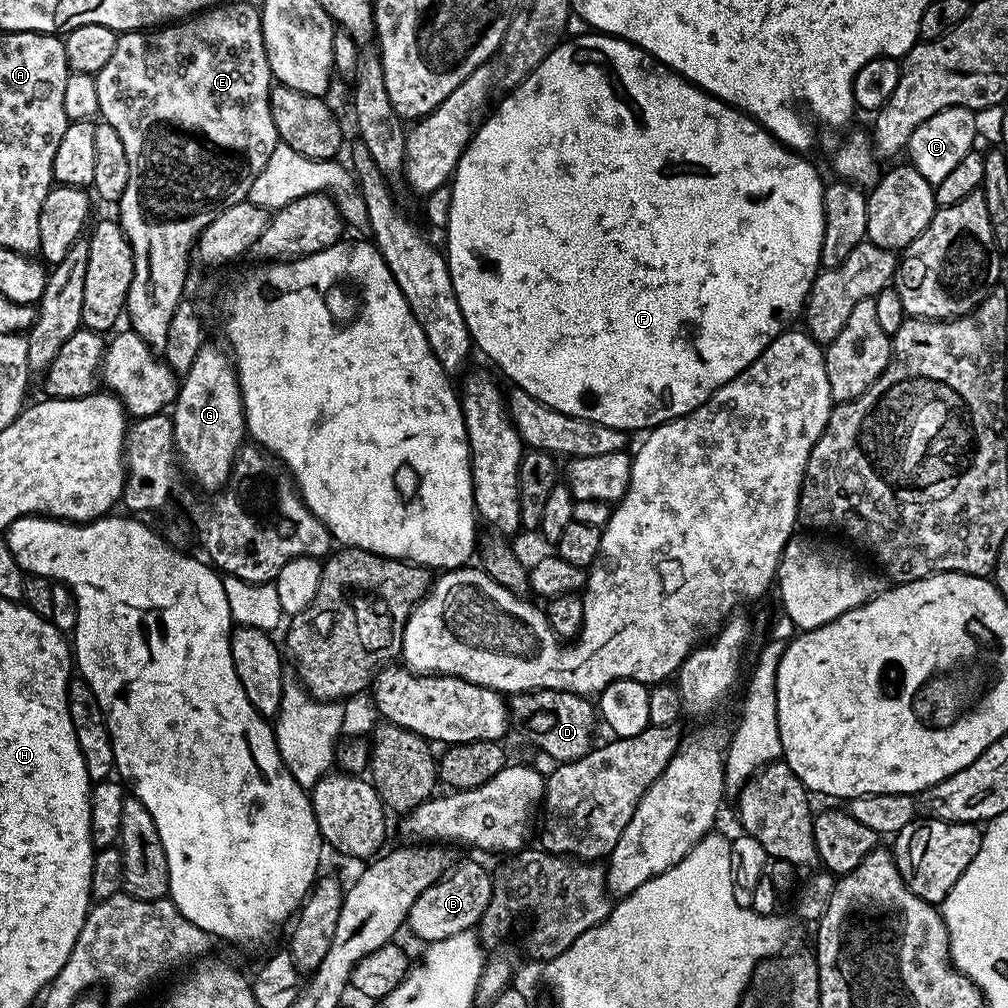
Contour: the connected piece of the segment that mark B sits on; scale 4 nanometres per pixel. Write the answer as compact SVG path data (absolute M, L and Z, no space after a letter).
M464 860L459 864L460 861L437 884L422 890L414 906L410 906L410 914L406 921L407 931L412 931L418 939L424 940L423 942L473 931L479 925L486 906L490 906L493 873L487 872L476 860Z

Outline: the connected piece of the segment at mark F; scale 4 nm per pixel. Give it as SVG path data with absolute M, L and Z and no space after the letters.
M588 34L592 36L576 36L565 39L538 67L531 72L519 86L507 93L508 97L496 108L496 113L489 115L475 129L472 141L460 155L460 161L456 164L455 173L450 181L452 201L450 202L450 218L446 235L448 235L448 250L446 257L450 278L453 280L454 294L458 306L461 307L462 317L465 319L472 343L477 349L481 348L506 375L512 379L511 383L517 388L526 390L538 402L558 410L562 414L570 414L574 418L586 418L590 422L598 422L602 426L620 428L623 432L635 433L635 428L651 430L667 420L673 420L679 416L690 414L698 406L702 406L716 391L726 382L730 382L746 366L750 366L760 357L762 350L770 346L783 332L789 331L792 319L803 313L804 305L808 298L808 292L812 289L812 282L816 279L817 272L821 271L820 251L822 250L822 238L824 237L824 189L825 181L820 181L816 168L801 153L787 148L781 140L775 140L752 117L739 108L733 108L716 96L704 92L690 83L685 76L680 76L674 70L670 70L665 64L660 64L655 58L644 52L636 44L628 40L619 40L617 36L603 34Z

